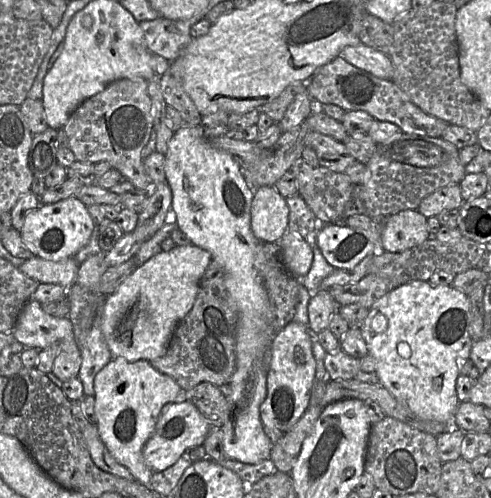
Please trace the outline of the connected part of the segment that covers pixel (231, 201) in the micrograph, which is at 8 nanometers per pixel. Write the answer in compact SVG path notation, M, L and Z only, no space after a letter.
M202 124L200 126L183 125L174 132L165 153L164 171L166 182L172 190L171 210L176 214L178 227L192 241L193 245L207 250L212 259L221 265L227 292L236 306L236 370L229 383L231 394L226 397L224 422L221 427L224 433L223 446L225 454L230 459L247 464L257 464L270 459L274 445L262 424L260 407L267 396L269 349L275 335L269 296L255 267L256 247L258 243L265 242L260 242L251 230L251 204L254 188L247 183L240 163L229 153L215 148L205 137Z

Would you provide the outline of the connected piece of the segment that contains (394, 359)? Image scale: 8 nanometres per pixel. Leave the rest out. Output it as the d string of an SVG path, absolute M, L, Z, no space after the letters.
M412 281L394 288L377 300L370 308L361 331L369 355L376 362L379 383L418 416L452 424L460 403L456 380L463 362L470 357L473 345L469 296L452 285Z

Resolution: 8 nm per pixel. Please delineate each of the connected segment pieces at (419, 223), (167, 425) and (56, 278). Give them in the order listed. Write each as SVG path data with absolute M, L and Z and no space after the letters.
M403 210L375 223L381 226L379 250L386 252L405 251L430 238L427 218L418 210Z
M190 401L167 403L162 408L153 435L143 448L145 463L152 472L164 471L174 465L187 449L201 446L210 430L211 425Z
M34 256L25 260L18 269L40 283L57 284L69 288L77 277L79 265L74 257L50 261Z

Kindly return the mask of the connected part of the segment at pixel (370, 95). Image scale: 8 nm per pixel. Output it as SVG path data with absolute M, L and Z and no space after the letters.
M339 56L317 68L306 82L306 88L315 104L334 104L345 112L365 111L376 121L394 123L407 134L440 138L449 125L422 111L392 80L378 78Z

